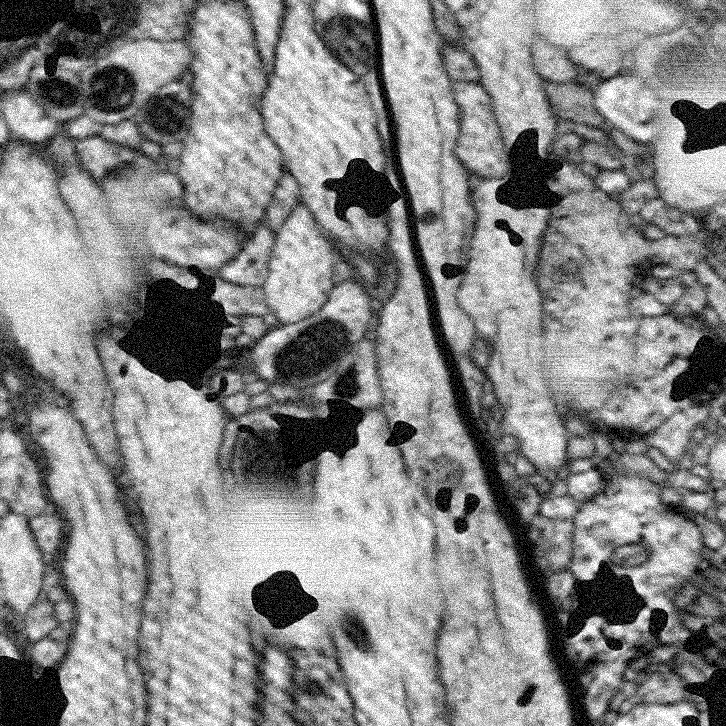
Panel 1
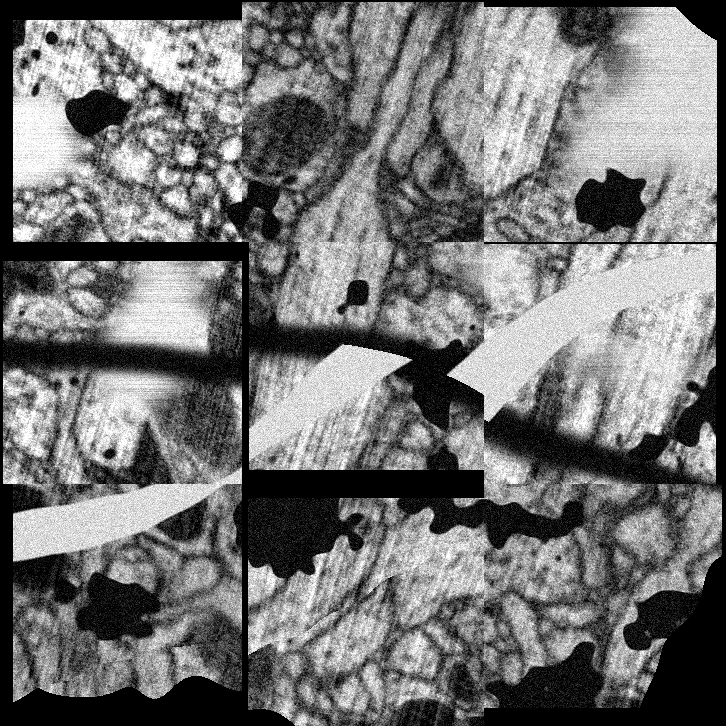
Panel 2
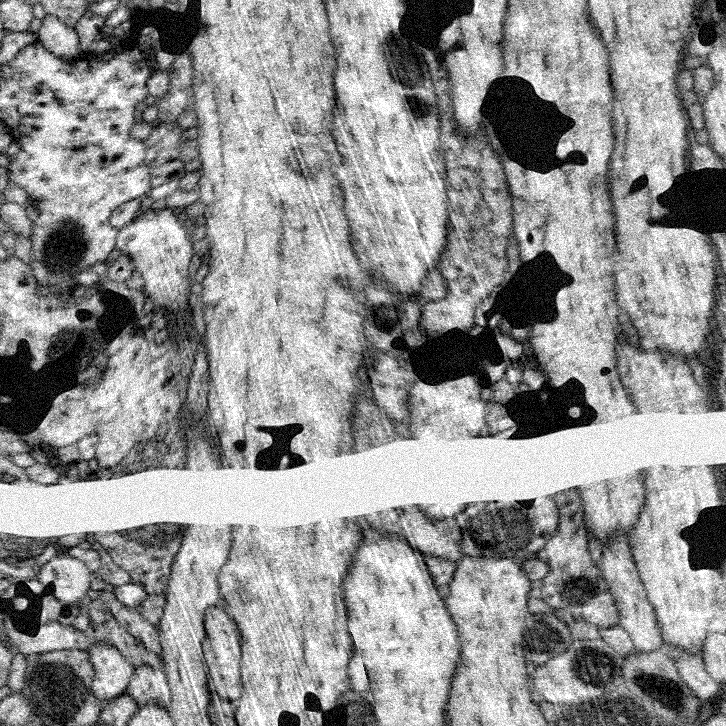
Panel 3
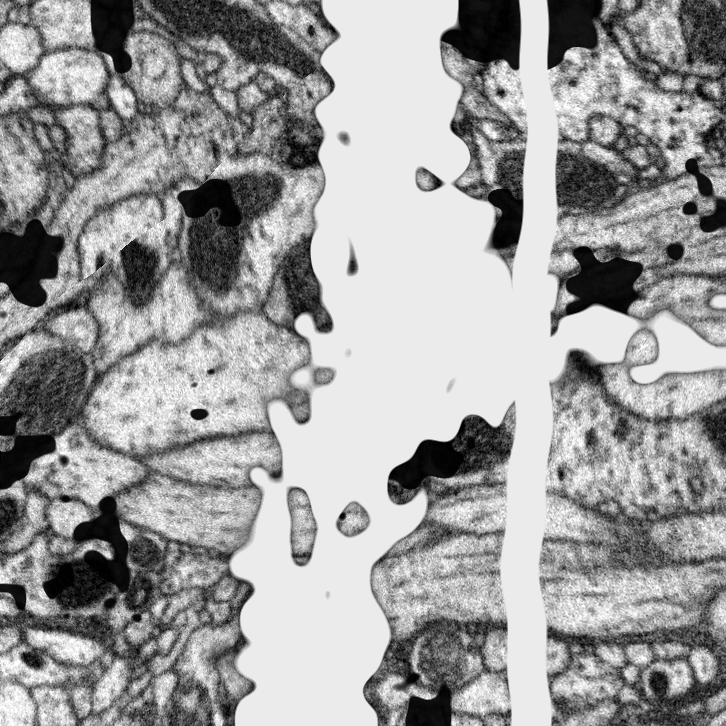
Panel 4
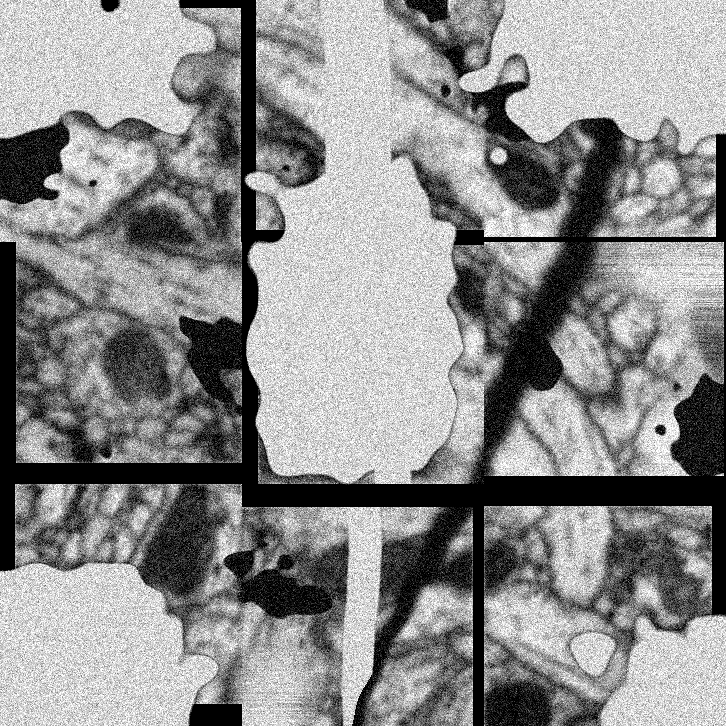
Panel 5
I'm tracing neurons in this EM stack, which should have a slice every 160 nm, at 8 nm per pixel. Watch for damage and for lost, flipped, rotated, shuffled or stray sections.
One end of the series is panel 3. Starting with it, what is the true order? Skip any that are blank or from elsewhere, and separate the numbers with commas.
3, 1, 4, 2, 5

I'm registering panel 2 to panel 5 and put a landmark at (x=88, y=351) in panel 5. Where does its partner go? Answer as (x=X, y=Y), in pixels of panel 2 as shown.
(x=307, y=83)

